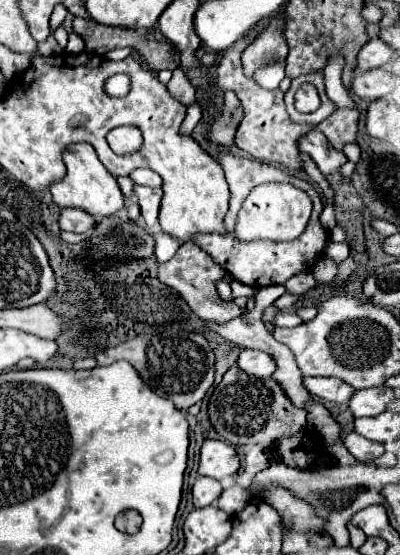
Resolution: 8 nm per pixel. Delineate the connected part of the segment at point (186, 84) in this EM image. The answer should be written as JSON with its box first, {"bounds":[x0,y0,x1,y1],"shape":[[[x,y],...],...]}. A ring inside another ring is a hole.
{"bounds":[167,68,195,106],"shape":[[[181,68],[173,70],[173,78],[167,84],[167,90],[171,92],[171,96],[175,100],[179,100],[181,104],[191,106],[195,102],[195,88],[191,86],[191,82],[187,80],[187,76],[181,72]]]}

